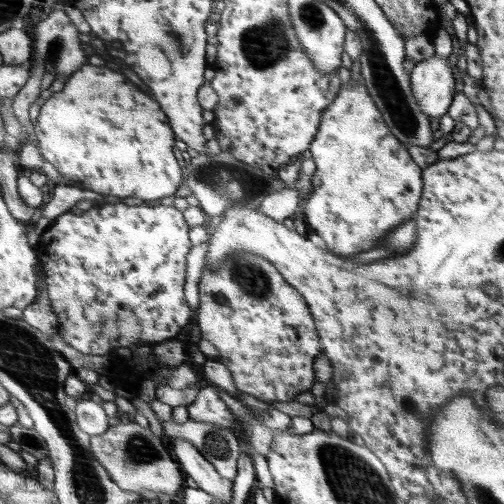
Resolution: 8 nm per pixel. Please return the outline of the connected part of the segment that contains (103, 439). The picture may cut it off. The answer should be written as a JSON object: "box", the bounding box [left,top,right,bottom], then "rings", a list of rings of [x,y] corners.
{"box":[92,419,186,495],"rings":[[[133,419],[117,420],[106,434],[92,438],[92,447],[112,478],[127,491],[153,490],[175,495],[184,488],[186,473],[165,438],[156,436],[150,428],[140,426]]]}

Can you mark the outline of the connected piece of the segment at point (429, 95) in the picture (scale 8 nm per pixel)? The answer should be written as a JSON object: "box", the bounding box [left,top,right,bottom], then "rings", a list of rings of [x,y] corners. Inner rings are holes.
{"box":[411,54,454,119],"rings":[[[434,54],[415,64],[411,74],[412,91],[419,108],[433,119],[441,118],[451,108],[454,78],[448,62]]]}

